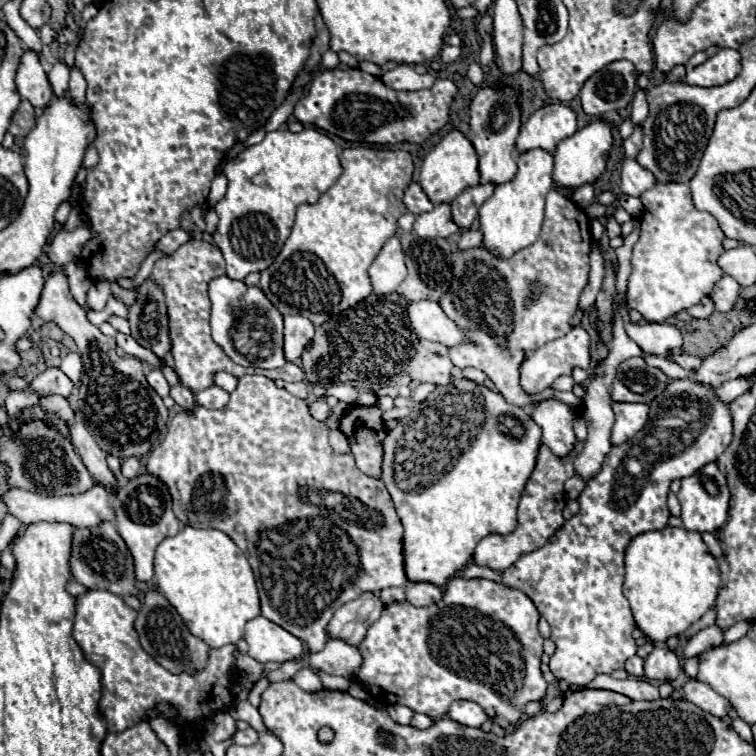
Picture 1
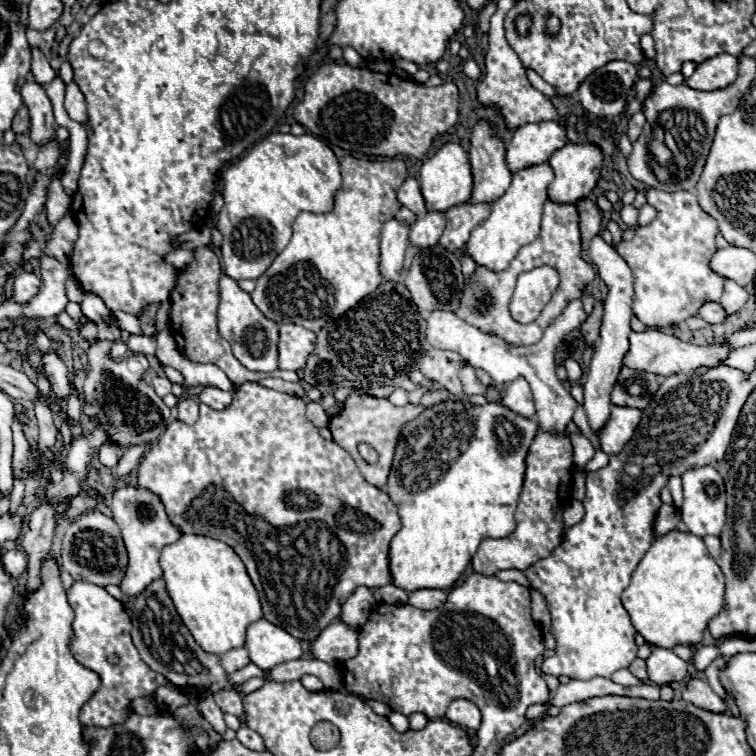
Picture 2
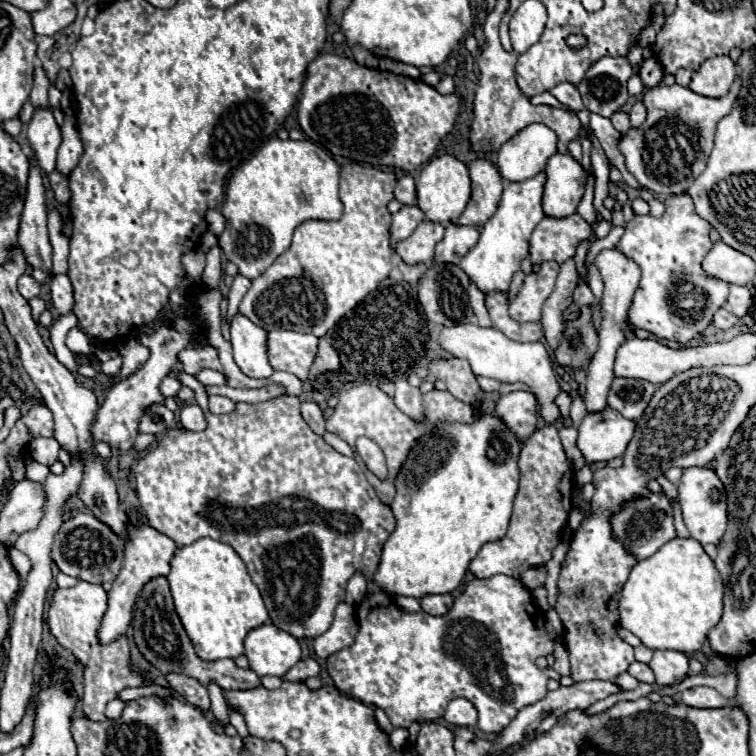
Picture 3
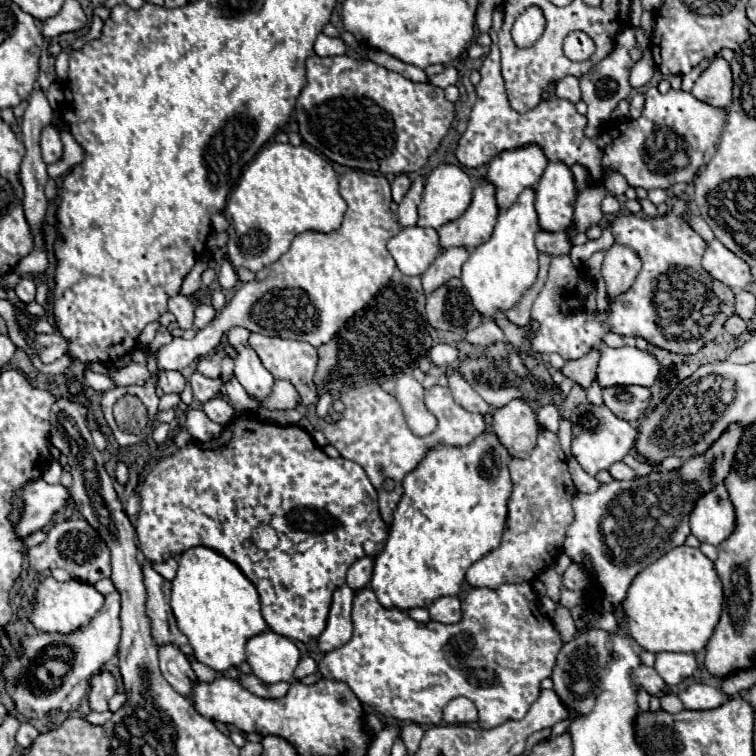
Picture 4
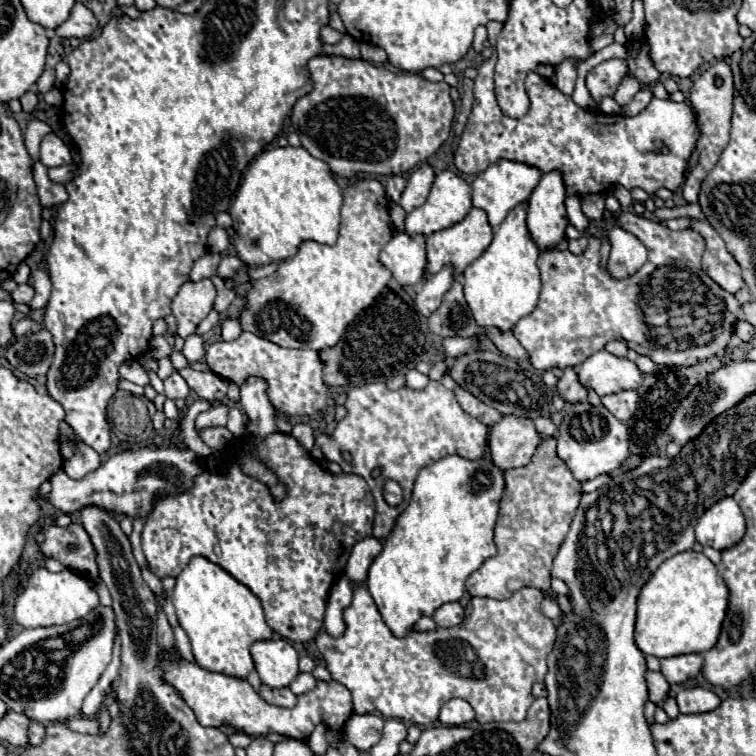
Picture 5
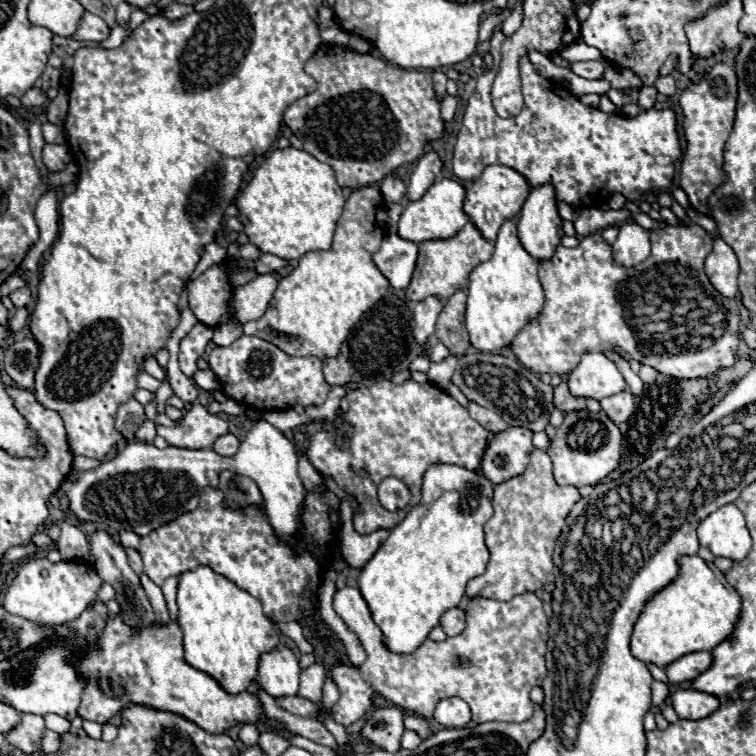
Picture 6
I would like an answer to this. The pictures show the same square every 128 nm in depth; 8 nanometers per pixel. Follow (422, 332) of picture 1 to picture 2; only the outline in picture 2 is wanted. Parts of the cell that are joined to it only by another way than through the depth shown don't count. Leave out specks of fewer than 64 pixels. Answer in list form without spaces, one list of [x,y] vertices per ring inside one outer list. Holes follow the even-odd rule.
[[[576,298],[576,300],[568,302],[564,312],[546,328],[540,342],[536,342],[532,346],[512,346],[512,344],[500,340],[496,334],[482,332],[480,328],[460,320],[452,312],[430,312],[426,316],[426,338],[434,348],[458,352],[468,364],[488,372],[490,378],[494,380],[494,384],[498,384],[498,386],[506,386],[516,378],[526,378],[526,382],[530,384],[532,394],[534,394],[536,418],[540,422],[540,428],[544,432],[552,432],[552,434],[564,434],[566,424],[572,420],[572,414],[578,404],[572,398],[572,394],[568,392],[568,388],[556,378],[554,354],[556,354],[556,348],[560,346],[560,342],[566,340],[566,336],[572,330],[576,330],[584,320],[586,320],[586,312],[582,308],[582,300]]]

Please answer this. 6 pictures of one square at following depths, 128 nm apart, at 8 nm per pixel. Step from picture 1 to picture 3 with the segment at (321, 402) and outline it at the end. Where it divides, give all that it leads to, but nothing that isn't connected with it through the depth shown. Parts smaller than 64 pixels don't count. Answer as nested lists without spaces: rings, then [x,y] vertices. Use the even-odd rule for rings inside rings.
[[[304,402],[304,404],[302,404],[302,418],[306,420],[306,424],[308,424],[318,436],[324,434],[324,416],[322,416],[322,412],[320,412],[320,408],[318,408],[316,402]]]

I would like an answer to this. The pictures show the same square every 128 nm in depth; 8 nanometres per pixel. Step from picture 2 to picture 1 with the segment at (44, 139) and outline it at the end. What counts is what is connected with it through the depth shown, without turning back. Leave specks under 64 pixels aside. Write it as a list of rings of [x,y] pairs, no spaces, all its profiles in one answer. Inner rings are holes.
[[[24,52],[16,74],[16,84],[20,96],[26,98],[36,110],[44,110],[54,98],[54,92],[36,52]]]

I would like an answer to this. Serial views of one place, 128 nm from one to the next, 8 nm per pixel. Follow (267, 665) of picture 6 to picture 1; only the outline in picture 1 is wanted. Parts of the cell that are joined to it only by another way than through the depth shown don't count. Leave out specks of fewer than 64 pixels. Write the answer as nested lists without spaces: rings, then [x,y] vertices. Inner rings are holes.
[[[258,616],[246,624],[244,640],[250,646],[248,654],[262,664],[296,660],[302,654],[302,642],[264,616]]]

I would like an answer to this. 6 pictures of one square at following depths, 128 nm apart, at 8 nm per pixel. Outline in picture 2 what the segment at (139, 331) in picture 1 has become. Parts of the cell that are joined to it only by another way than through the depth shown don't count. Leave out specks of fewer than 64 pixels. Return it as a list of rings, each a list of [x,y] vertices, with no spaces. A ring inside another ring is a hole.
[[[152,304],[152,308],[146,308],[146,310],[140,312],[140,316],[138,316],[144,334],[154,334],[154,332],[156,332],[156,330],[154,330],[154,314],[156,314],[156,308],[158,308],[158,304]]]

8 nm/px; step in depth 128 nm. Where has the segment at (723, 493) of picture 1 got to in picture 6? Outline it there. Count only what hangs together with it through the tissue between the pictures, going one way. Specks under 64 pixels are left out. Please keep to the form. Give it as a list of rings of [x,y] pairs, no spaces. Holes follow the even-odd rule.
[[[726,504],[712,512],[712,516],[706,516],[698,526],[698,538],[714,556],[730,560],[744,560],[752,550],[752,538],[744,516],[734,504]]]

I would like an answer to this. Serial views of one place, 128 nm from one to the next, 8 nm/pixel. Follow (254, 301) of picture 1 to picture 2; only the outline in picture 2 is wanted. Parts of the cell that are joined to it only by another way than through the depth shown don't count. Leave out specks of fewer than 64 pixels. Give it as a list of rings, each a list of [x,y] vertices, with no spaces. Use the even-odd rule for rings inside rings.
[[[222,276],[220,278],[220,306],[218,306],[218,328],[220,334],[230,342],[232,352],[236,356],[236,360],[246,366],[248,370],[256,370],[256,372],[274,372],[278,368],[278,352],[276,352],[276,344],[278,344],[278,326],[272,324],[272,320],[264,320],[264,316],[260,316],[260,310],[252,304],[250,294],[242,292],[236,284],[236,280],[232,280],[230,276]],[[262,330],[266,334],[266,346],[262,350],[260,356],[254,356],[250,352],[250,344],[246,340],[246,336],[250,332]]]

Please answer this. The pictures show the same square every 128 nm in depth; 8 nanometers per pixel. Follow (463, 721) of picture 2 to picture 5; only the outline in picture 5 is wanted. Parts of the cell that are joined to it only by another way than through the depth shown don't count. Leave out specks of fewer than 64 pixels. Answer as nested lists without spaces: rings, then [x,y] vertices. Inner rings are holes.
[[[452,698],[442,706],[438,720],[446,726],[462,726],[474,720],[474,710],[466,700]]]

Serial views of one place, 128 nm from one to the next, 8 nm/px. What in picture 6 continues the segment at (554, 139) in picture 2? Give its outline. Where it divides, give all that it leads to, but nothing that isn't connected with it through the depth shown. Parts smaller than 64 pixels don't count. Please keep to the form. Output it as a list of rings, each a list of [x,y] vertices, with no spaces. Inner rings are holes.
[[[494,164],[494,166],[488,166],[482,172],[482,176],[468,188],[466,200],[464,200],[464,212],[488,242],[496,242],[496,234],[500,226],[522,210],[522,204],[528,198],[528,192],[530,188],[524,176],[520,176],[516,170],[508,166]]]

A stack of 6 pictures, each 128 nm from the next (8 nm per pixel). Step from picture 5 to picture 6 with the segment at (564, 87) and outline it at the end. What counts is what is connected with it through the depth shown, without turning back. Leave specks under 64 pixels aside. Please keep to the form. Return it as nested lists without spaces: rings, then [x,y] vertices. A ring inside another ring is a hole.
[[[570,44],[560,52],[566,60],[578,62],[578,60],[600,60],[600,52],[596,52],[596,48],[588,46],[588,44]]]

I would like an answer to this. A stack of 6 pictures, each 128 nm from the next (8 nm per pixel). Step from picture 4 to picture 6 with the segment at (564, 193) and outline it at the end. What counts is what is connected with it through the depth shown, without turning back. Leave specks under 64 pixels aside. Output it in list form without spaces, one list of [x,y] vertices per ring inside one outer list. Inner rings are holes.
[[[544,186],[530,190],[516,224],[524,250],[538,262],[550,260],[564,234],[552,188]]]

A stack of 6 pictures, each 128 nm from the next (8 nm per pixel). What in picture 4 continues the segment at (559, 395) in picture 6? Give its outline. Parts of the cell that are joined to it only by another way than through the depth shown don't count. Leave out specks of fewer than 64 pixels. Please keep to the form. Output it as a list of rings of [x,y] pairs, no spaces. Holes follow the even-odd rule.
[[[592,350],[592,352],[588,352],[586,356],[582,356],[578,360],[568,360],[562,368],[562,374],[566,378],[570,378],[574,384],[588,390],[590,384],[594,382],[594,372],[596,372],[596,360],[598,358],[600,358],[600,352]]]

